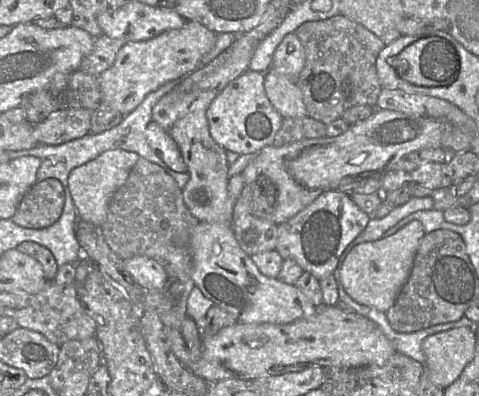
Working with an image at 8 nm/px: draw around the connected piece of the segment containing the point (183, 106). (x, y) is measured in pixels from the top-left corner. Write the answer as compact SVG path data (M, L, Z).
M243 34L228 47L225 63L201 80L190 91L178 87L166 93L152 109L156 122L176 142L187 165L189 180L182 189L183 200L191 214L200 222L232 223L234 202L228 193L228 167L226 150L210 135L206 111L218 94L249 68L252 54L259 43Z

